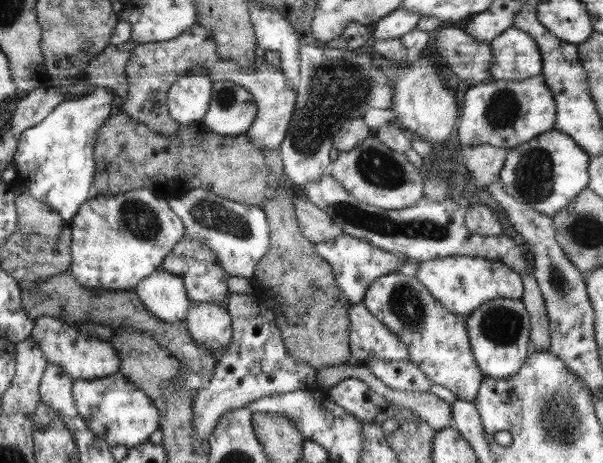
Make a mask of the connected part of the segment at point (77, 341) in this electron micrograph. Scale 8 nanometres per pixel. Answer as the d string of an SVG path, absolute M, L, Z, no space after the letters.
M40 317L35 320L31 333L38 347L44 354L47 363L61 367L73 379L100 379L119 371L120 356L114 346L108 341L92 338L88 334L78 333L76 329L64 325L54 317Z

